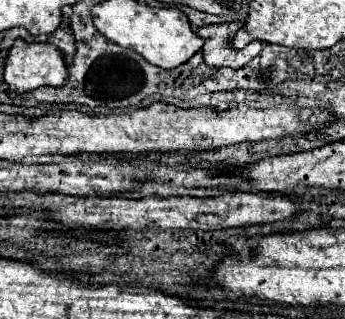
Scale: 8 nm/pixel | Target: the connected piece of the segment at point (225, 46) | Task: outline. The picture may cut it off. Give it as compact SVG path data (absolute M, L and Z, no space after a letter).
M236 21L236 23L222 23L222 25L204 25L198 29L198 35L204 39L202 55L206 65L240 69L262 51L260 41L252 41L244 49L232 47L232 39L240 27L242 23Z

